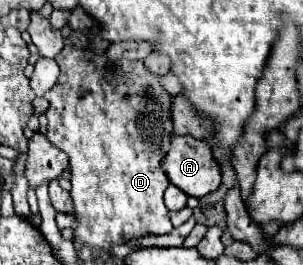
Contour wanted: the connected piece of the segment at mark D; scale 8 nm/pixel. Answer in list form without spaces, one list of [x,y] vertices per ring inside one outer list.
[[[72,32],[64,40],[64,48],[54,60],[60,66],[60,76],[54,88],[44,94],[44,98],[50,102],[46,112],[46,136],[54,146],[70,156],[70,194],[74,200],[74,214],[78,218],[78,226],[74,228],[74,242],[78,248],[110,248],[114,244],[124,244],[146,234],[170,234],[174,226],[162,200],[162,194],[170,182],[162,168],[162,154],[170,150],[172,142],[172,94],[162,88],[162,76],[152,74],[142,60],[128,58],[118,62],[126,64],[126,76],[110,74],[108,56],[94,54],[90,50],[90,40],[82,32]]]

